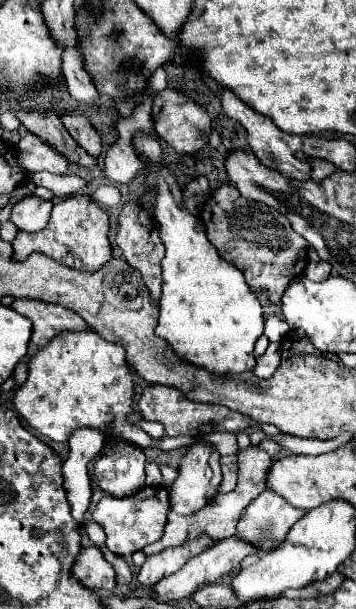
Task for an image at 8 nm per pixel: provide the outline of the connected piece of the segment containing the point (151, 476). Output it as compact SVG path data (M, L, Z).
M148 459L146 463L146 485L160 485L162 483L162 475L158 469L158 463Z

